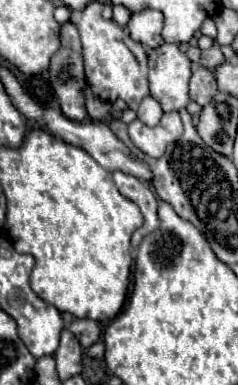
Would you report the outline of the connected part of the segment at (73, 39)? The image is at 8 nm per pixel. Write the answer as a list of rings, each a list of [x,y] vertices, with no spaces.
[[[74,23],[62,25],[60,49],[50,63],[50,81],[58,95],[62,113],[72,121],[84,121],[84,69],[82,69],[82,45]]]

